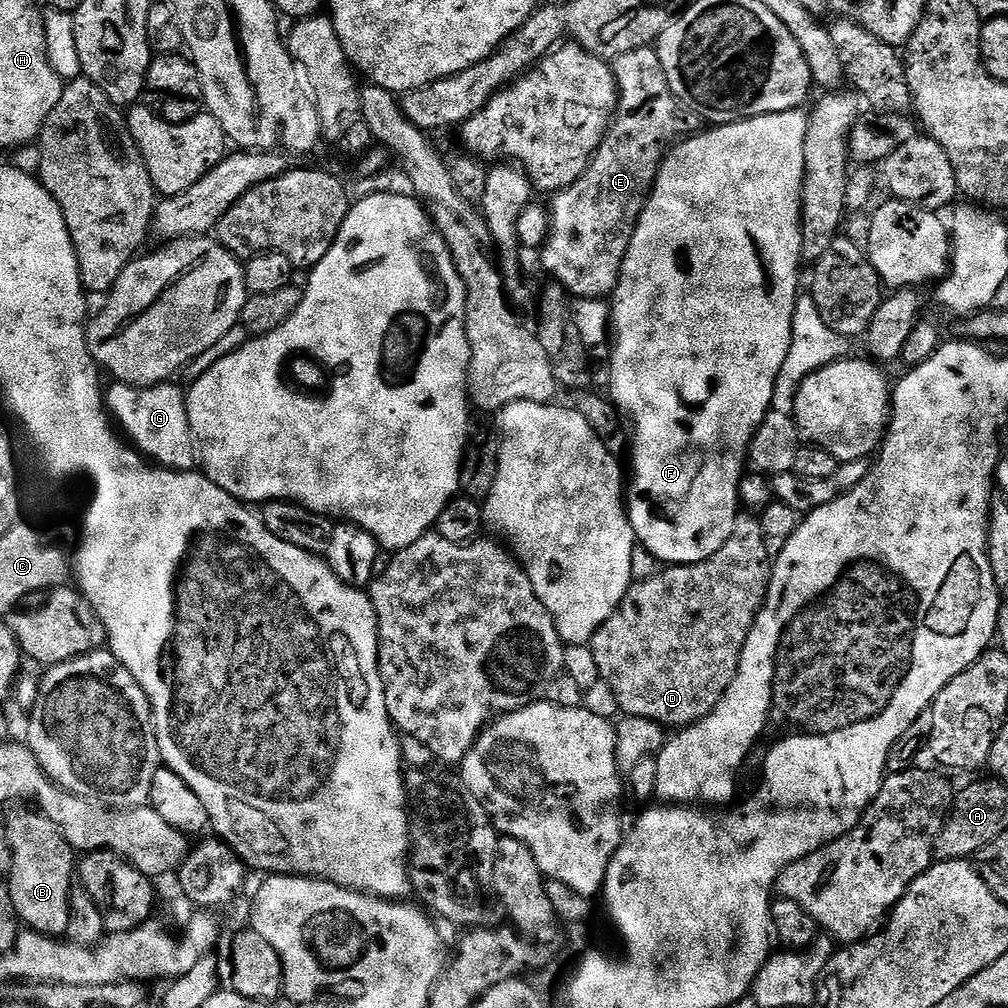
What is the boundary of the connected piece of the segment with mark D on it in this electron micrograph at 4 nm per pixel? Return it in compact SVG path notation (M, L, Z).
M737 515L736 528L730 534L730 538L726 538L722 550L710 554L710 558L706 558L697 564L664 566L661 567L658 574L654 574L654 578L635 581L622 598L622 602L614 610L614 614L610 614L610 618L606 618L604 625L592 635L590 647L594 654L594 662L598 662L598 674L602 680L608 683L610 690L614 690L614 695L618 697L618 706L624 716L650 718L654 722L664 725L665 729L683 730L688 725L697 724L699 720L710 715L714 706L718 706L718 702L722 702L730 682L734 682L734 678L738 674L744 643L750 634L750 630L756 625L756 616L762 610L764 599L768 597L768 587L772 581L772 565L774 563L774 558L766 550L766 542L762 538L759 515L744 515Z

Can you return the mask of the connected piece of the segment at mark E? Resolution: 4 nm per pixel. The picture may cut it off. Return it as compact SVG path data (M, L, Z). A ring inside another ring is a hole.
M655 47L630 50L617 56L612 64L612 73L616 76L616 89L620 91L616 115L586 170L569 188L551 197L552 230L539 253L545 270L553 272L555 281L565 288L569 297L576 300L602 300L615 292L625 264L624 259L634 238L636 223L652 192L658 170L673 145L685 135L685 109L670 90L666 70L662 70L662 62Z

